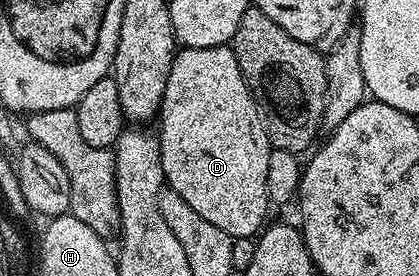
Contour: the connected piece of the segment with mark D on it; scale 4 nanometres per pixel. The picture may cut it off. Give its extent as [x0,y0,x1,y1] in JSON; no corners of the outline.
[157,45,273,239]

